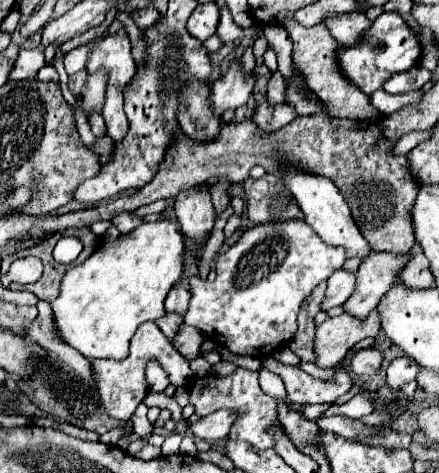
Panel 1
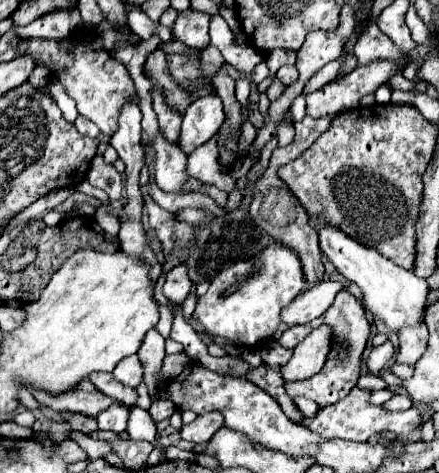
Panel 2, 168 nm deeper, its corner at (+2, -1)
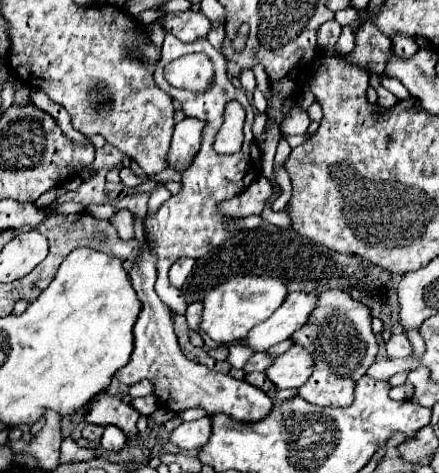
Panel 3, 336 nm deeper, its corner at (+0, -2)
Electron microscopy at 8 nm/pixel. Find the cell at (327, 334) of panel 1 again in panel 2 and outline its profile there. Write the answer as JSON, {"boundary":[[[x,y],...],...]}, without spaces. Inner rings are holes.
{"boundary":[[[329,326],[315,328],[303,342],[299,342],[293,348],[291,360],[283,364],[279,370],[281,378],[285,382],[295,382],[315,376],[325,364],[329,346],[331,346],[331,328]]]}

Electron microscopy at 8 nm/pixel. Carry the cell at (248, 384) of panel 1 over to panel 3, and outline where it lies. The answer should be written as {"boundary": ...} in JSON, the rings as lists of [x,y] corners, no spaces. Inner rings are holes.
{"boundary":[[[133,215],[133,219],[135,219],[135,223],[133,223],[135,239],[139,243],[139,257],[135,259],[135,263],[129,271],[129,277],[131,277],[133,289],[137,291],[137,295],[143,303],[143,309],[141,309],[139,319],[133,329],[133,333],[135,333],[133,355],[131,355],[129,363],[115,373],[117,379],[125,385],[133,385],[141,379],[151,379],[155,385],[155,395],[159,397],[161,405],[163,407],[167,405],[175,413],[191,409],[191,407],[201,407],[207,411],[209,417],[213,417],[217,413],[225,413],[225,415],[229,415],[237,421],[243,421],[243,423],[257,423],[259,419],[265,419],[273,411],[273,401],[261,389],[253,387],[247,381],[239,381],[229,375],[211,371],[203,363],[187,359],[183,355],[177,335],[173,331],[171,311],[157,297],[157,293],[153,289],[155,279],[157,279],[157,265],[155,265],[157,259],[155,259],[155,251],[149,245],[145,223],[137,215]]]}

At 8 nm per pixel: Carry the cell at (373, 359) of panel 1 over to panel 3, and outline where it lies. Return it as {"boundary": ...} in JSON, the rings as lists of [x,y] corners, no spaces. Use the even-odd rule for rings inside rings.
{"boundary":[[[399,333],[399,335],[391,335],[391,339],[385,343],[385,353],[387,357],[409,357],[411,355],[411,345],[409,345],[409,339],[405,337],[405,333]]]}

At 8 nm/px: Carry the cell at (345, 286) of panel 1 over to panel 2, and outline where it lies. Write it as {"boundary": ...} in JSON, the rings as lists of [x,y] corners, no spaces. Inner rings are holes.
{"boundary":[[[323,280],[311,288],[305,288],[291,302],[291,306],[285,306],[285,310],[281,310],[281,324],[291,328],[291,326],[307,324],[307,322],[319,318],[333,304],[333,300],[341,288],[343,286],[333,280]]]}

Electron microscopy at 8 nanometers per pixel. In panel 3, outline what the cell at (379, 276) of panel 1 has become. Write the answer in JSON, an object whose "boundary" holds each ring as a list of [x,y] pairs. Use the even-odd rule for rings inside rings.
{"boundary":[[[323,291],[311,319],[291,337],[297,345],[307,347],[315,359],[315,371],[309,381],[299,387],[299,395],[321,407],[347,407],[353,403],[355,381],[365,375],[377,355],[377,339],[371,331],[369,309],[351,299],[345,291]]]}

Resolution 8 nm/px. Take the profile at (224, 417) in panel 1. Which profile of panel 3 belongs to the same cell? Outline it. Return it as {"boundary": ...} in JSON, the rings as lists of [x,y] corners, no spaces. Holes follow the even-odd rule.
{"boundary":[[[203,417],[191,423],[181,423],[169,437],[169,441],[173,441],[175,445],[179,445],[185,451],[193,451],[193,449],[201,449],[211,435],[211,417]]]}

